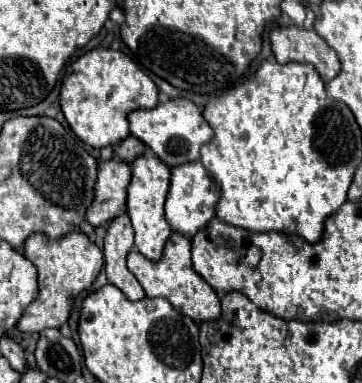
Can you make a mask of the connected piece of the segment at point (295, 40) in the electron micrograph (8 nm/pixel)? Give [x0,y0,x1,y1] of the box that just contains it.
[270,27,342,83]

